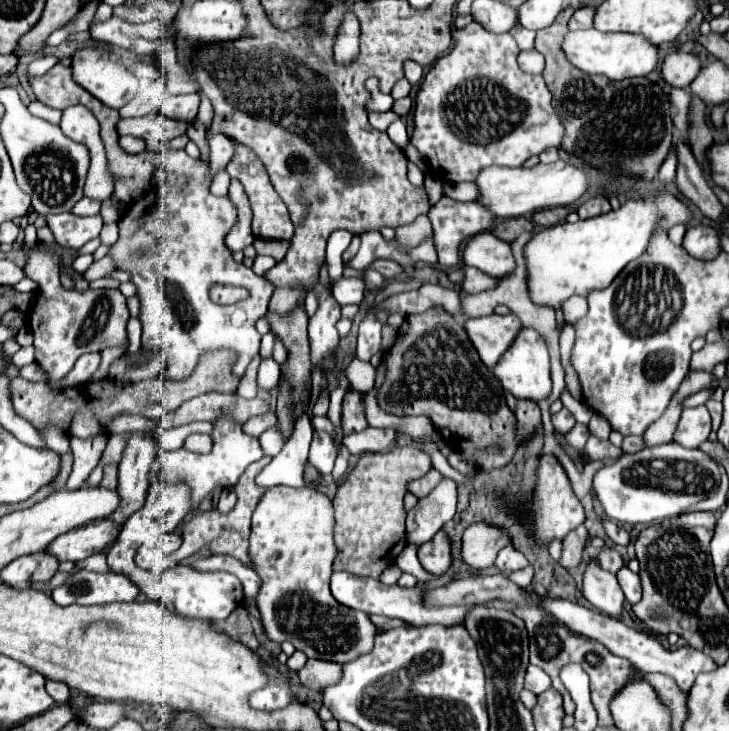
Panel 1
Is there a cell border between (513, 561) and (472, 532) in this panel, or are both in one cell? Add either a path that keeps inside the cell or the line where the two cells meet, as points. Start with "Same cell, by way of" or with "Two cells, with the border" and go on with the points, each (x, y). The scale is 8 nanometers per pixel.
Two cells, with the border (493, 571), (494, 562), (497, 558), (497, 555), (499, 554), (499, 551), (503, 549), (503, 547), (506, 547), (510, 544)

